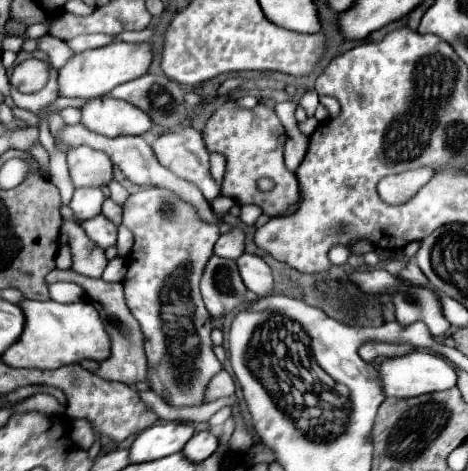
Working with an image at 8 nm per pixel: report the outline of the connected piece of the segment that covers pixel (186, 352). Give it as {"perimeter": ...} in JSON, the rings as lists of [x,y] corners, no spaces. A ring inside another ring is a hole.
{"perimeter":[[[147,188],[139,194],[131,194],[123,204],[123,224],[133,232],[135,244],[127,256],[127,276],[123,280],[125,302],[137,322],[141,324],[145,336],[145,354],[147,354],[147,384],[159,394],[165,402],[173,406],[201,406],[203,388],[209,384],[223,366],[213,354],[211,344],[211,316],[199,294],[199,280],[207,260],[213,254],[213,244],[219,238],[219,230],[213,224],[203,224],[195,218],[195,208],[183,204],[177,196],[161,188]]]}

